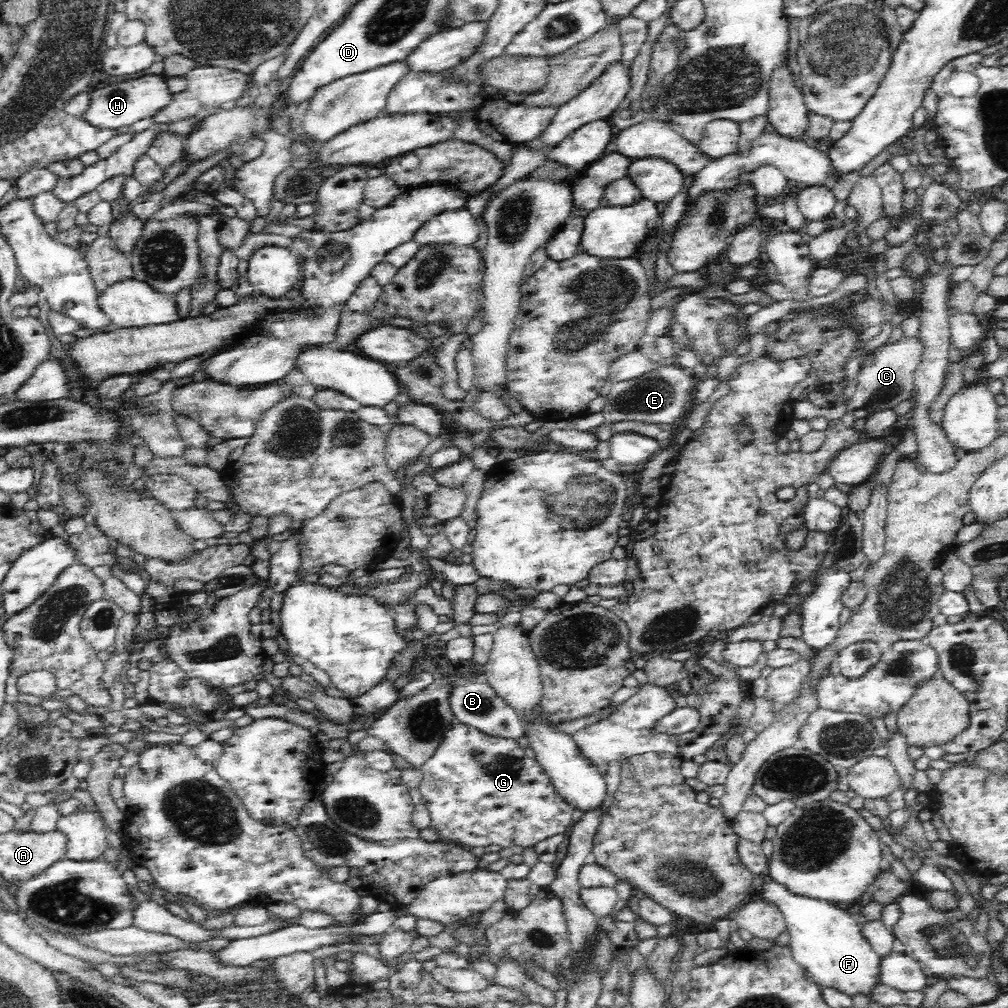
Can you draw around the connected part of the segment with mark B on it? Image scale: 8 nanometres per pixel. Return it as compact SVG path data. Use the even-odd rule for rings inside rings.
M483 675L456 682L452 694L450 694L449 708L452 710L455 720L477 728L486 734L513 741L524 736L524 722L520 718L520 714L496 693Z

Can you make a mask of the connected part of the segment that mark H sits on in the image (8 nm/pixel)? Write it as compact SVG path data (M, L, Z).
M143 75L137 79L106 85L91 92L88 108L79 116L86 124L98 130L118 130L138 120L151 117L164 108L172 98L164 75Z

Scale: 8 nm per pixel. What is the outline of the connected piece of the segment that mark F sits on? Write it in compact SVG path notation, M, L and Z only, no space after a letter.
M774 881L764 884L755 895L776 906L783 914L790 934L792 956L804 968L808 978L821 987L835 988L852 996L856 993L869 995L871 988L879 981L881 958L862 936L860 925L851 910L840 909L831 902L793 894L786 886Z

